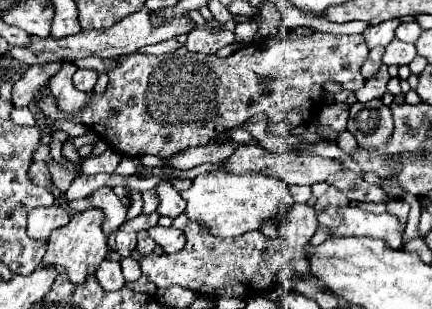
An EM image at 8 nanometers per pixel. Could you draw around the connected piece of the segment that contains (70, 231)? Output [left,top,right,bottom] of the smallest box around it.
[43,209,109,285]

